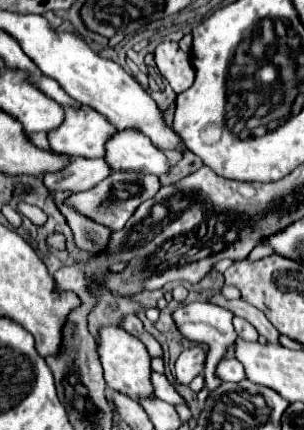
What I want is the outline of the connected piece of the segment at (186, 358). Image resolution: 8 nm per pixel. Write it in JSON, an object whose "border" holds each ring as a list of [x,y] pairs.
{"border":[[[199,347],[185,349],[175,363],[175,379],[181,385],[189,385],[203,371],[203,363],[205,363],[205,353]]]}

